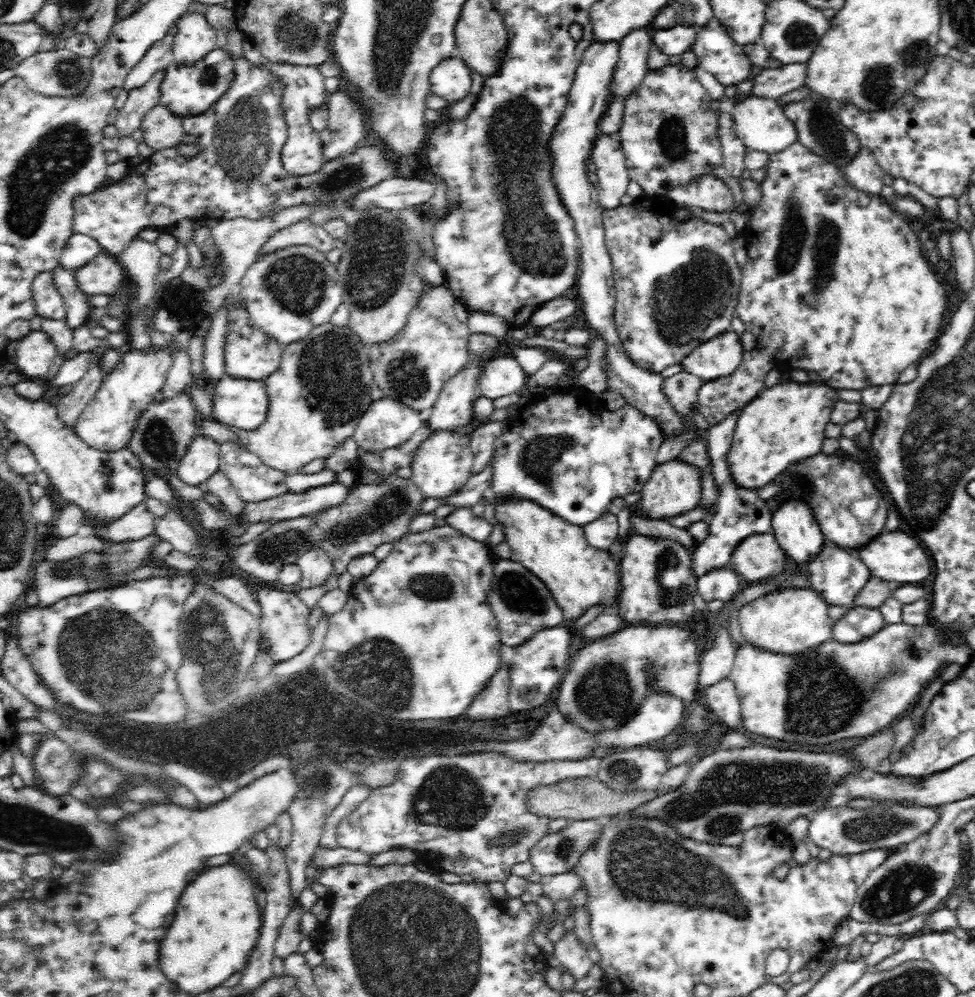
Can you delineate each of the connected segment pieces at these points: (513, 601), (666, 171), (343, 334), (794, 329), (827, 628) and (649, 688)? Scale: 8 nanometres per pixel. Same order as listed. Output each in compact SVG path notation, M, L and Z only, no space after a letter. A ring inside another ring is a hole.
M497 558L487 603L494 613L501 644L506 646L522 645L540 630L559 626L564 620L548 587L530 570L511 559Z
M668 64L660 69L649 70L640 87L624 99L624 112L616 136L625 155L630 180L641 186L648 199L666 195L673 187L708 173L712 166L723 165L722 144L719 141L720 112L710 108L712 98L698 82L694 70L682 64Z
M332 323L323 324L322 326L316 327L312 330L306 338L303 338L298 342L282 346L282 351L283 353L278 370L268 376L268 378L263 379L268 395L268 410L266 410L264 422L262 422L260 426L252 428L252 430L232 427L232 432L236 433L236 437L238 437L238 444L254 453L258 458L260 458L260 461L262 461L264 465L288 475L290 473L296 473L300 468L304 468L306 464L310 464L310 462L315 458L326 459L327 457L330 457L334 453L335 449L339 445L342 445L343 441L353 436L361 414L364 414L364 411L368 410L368 407L373 401L370 400L370 391L375 386L375 380L373 378L373 366L368 362L369 356L367 348L360 344L360 341L357 340L357 337L352 334L352 331L350 331L347 326L341 327L333 325Z
M798 141L783 152L770 155L766 166L766 176L761 182L762 200L755 207L751 207L751 219L748 230L744 231L746 237L747 260L742 269L739 300L735 308L736 315L743 321L745 330L755 335L755 347L744 353L743 361L738 369L727 377L713 381L704 381L700 390L697 390L698 411L711 424L718 424L728 416L728 412L743 408L762 391L764 378L770 370L814 370L820 376L820 381L829 387L847 388L848 390L862 390L869 386L882 386L883 384L896 384L898 375L910 364L922 360L928 350L935 346L936 338L940 336L944 314L946 314L946 288L933 265L928 261L924 252L923 240L918 238L918 229L902 215L894 211L892 205L882 202L880 195L859 194L850 191L850 184L845 177L845 171L836 165L827 162L824 158L805 149Z
M778 588L745 604L738 612L738 622L745 643L752 645L752 648L762 649L774 654L794 656L794 654L807 652L808 649L814 649L820 644L824 644L826 640L833 640L832 632L835 623L830 618L828 609L829 604L812 588Z
M629 625L610 636L584 643L586 648L578 650L568 662L568 670L565 678L562 678L556 698L558 708L565 720L570 718L576 726L596 734L615 730L624 724L637 713L642 701L650 693L666 693L683 701L692 700L699 696L696 680L702 652L698 650L696 643L691 632L686 632L681 627L649 628Z

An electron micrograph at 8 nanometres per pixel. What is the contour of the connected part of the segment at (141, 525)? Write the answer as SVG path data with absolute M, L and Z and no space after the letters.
M144 502L121 514L118 519L97 520L90 514L84 516L86 525L94 529L93 536L110 544L141 540L155 534L155 520Z

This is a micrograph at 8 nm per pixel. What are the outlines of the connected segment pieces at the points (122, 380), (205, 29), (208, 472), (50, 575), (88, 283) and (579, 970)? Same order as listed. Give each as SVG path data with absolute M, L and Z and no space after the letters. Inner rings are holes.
M153 346L147 351L130 350L104 377L94 398L82 410L73 428L76 434L92 447L104 451L117 451L128 447L135 433L139 416L154 402L158 390L164 386L173 357L168 349Z
M186 14L176 22L173 36L173 56L176 63L199 62L216 49L217 31L204 14Z
M199 434L180 459L176 476L184 484L203 488L205 480L219 471L220 449L218 446L219 443L212 437Z
M38 560L34 568L34 584L37 590L40 607L49 607L56 604L60 598L82 594L92 591L92 585L88 585L80 577L59 577L54 575L55 564L47 560Z
M100 253L98 258L76 268L74 277L81 293L88 298L95 295L112 296L127 280L122 265L106 253Z
M572 930L565 932L565 935L555 944L553 954L577 981L586 978L592 968L592 960L588 952Z

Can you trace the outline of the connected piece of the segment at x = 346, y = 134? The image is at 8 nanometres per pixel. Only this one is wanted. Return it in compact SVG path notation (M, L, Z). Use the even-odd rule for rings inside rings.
M339 89L331 94L327 111L327 125L319 135L325 162L330 162L354 150L367 135L367 130L364 129L364 114L360 107Z

